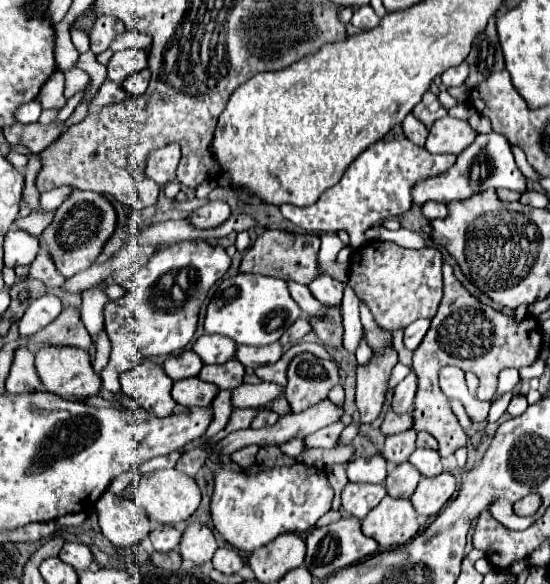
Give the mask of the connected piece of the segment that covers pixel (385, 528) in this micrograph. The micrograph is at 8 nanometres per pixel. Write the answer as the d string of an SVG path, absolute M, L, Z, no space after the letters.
M386 496L362 520L362 532L378 542L380 548L394 548L406 544L416 536L420 524L410 500L396 500Z

